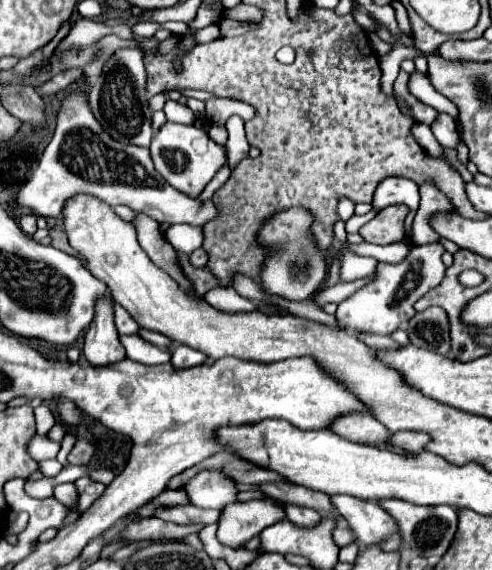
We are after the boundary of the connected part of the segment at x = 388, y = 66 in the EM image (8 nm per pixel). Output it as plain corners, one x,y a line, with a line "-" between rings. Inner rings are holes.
395,45
387,55
379,57
379,67
381,67
381,89
385,95
393,95
393,79
397,77
399,73
399,63
403,59
413,59
421,55
421,51
417,49
407,49
407,47
401,47
401,45

